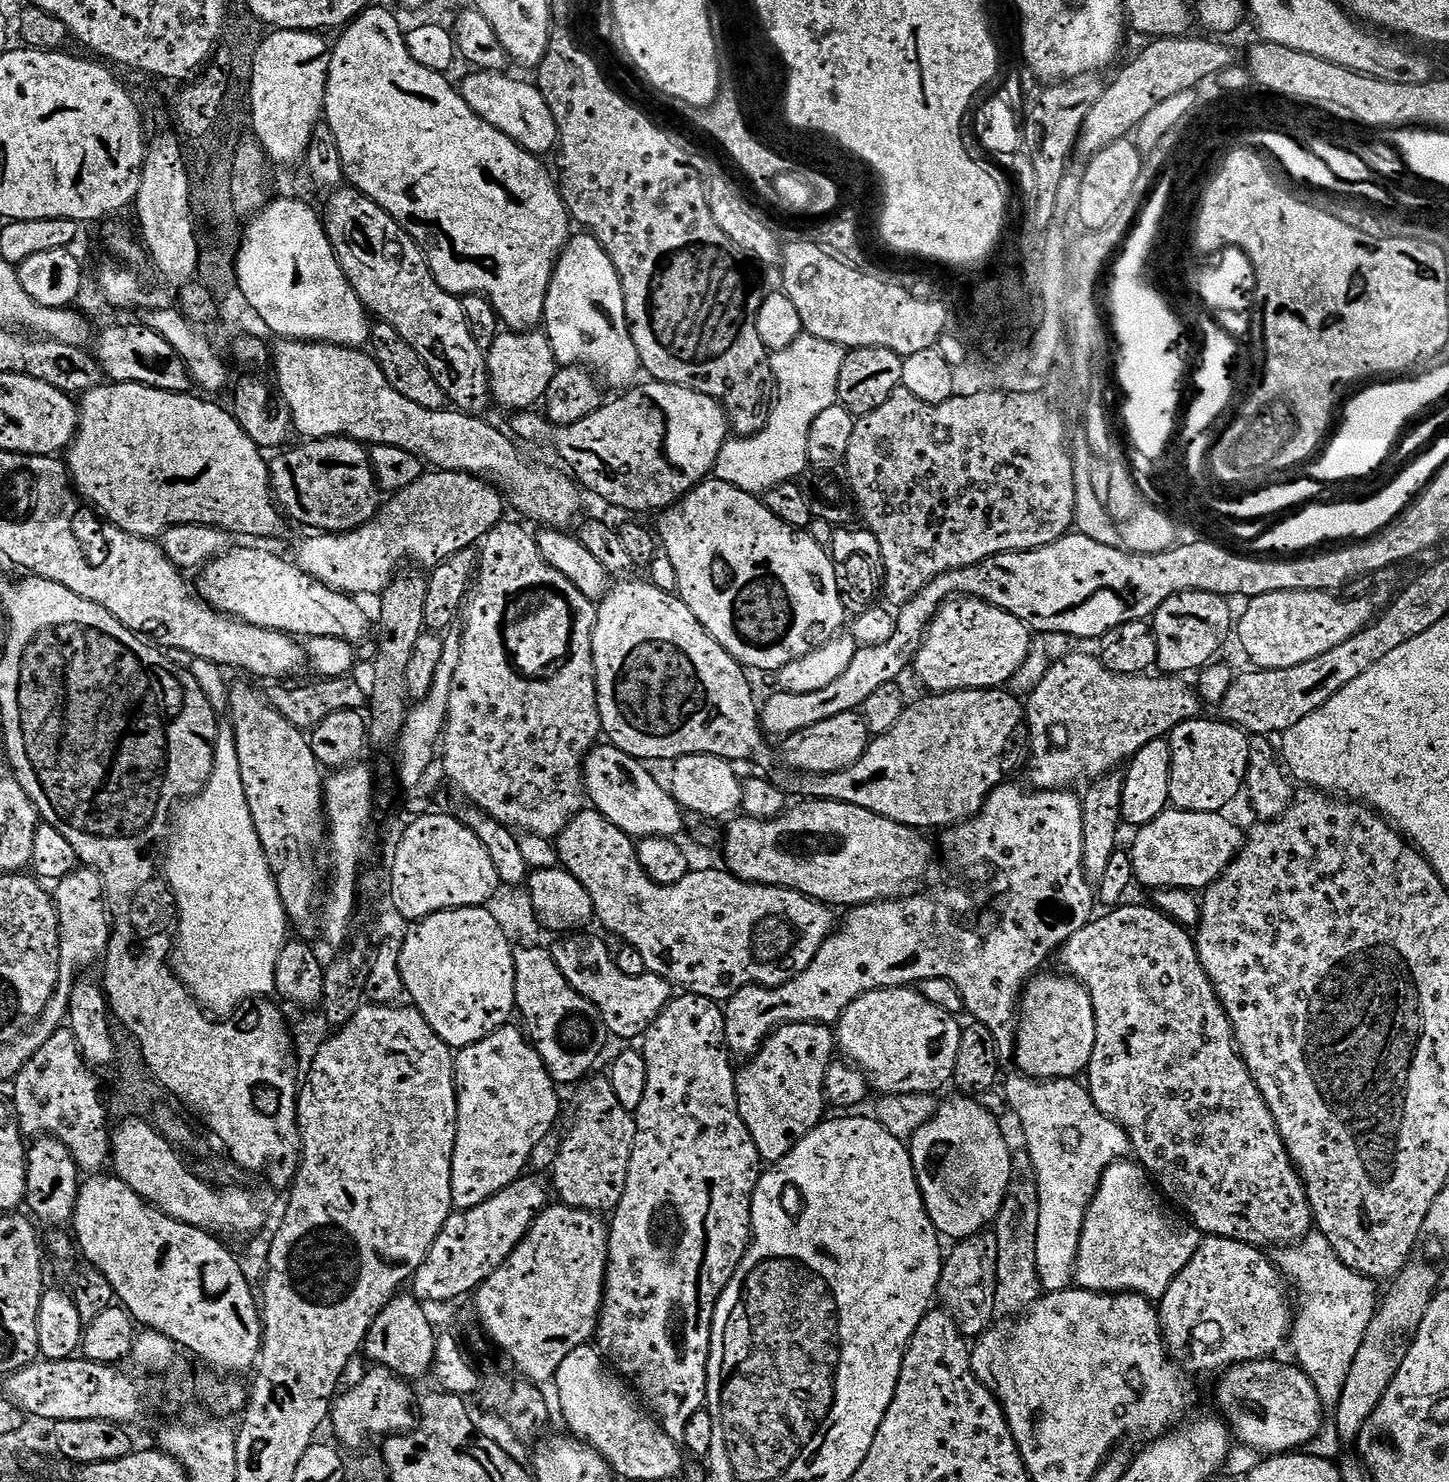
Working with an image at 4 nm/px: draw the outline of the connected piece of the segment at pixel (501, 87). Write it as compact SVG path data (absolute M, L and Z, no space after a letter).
M503 71L469 72L464 81L459 81L458 91L464 101L480 115L481 120L505 132L515 144L521 144L530 153L545 154L552 147L557 147L560 128L556 125L556 116L535 83L511 80Z

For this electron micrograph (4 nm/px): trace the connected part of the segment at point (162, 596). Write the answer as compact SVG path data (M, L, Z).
M135 536L132 540L120 540L120 544L112 548L112 556L108 556L108 564L100 568L100 584L96 584L96 596L100 596L100 603L97 605L105 608L123 628L143 634L153 641L161 640L156 642L165 649L177 648L178 651L185 652L196 660L214 658L225 669L245 668L264 682L268 682L268 674L270 682L276 682L279 674L294 670L299 665L298 650L289 644L291 635L271 630L258 631L252 624L217 612L193 589L192 593L188 589L187 582L180 576L183 576L181 569L172 564L155 539Z

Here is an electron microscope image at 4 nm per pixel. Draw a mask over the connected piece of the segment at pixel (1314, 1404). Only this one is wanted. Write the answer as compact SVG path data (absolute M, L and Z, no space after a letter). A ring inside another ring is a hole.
M1265 1358L1233 1364L1220 1378L1216 1400L1226 1420L1236 1420L1235 1428L1244 1432L1244 1440L1252 1440L1260 1448L1282 1448L1292 1454L1301 1447L1299 1444L1308 1444L1319 1434L1320 1396L1304 1369ZM1264 1404L1268 1404L1268 1416L1264 1416Z

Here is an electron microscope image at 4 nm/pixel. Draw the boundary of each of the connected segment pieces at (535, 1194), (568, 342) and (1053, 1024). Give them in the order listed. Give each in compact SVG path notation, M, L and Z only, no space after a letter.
M529 1174L521 1175L487 1200L469 1207L468 1213L453 1211L442 1226L425 1262L410 1280L411 1295L417 1301L454 1300L456 1295L475 1293L484 1280L508 1262L513 1250L532 1229L537 1216L548 1207L548 1188Z
M591 234L584 235L570 239L567 247L560 253L558 267L552 274L548 296L545 298L543 327L546 329L557 365L601 368L608 376L632 376L636 371L641 371L642 365L638 350L634 346L632 332L628 329L620 275L599 240Z
M1039 976L1027 985L1022 1000L1022 1021L1028 1028L1018 1030L1015 1067L1024 1076L1044 1082L1060 1077L1079 1077L1087 1069L1094 1050L1096 1023L1092 999L1087 988L1075 978L1063 980L1060 976Z

